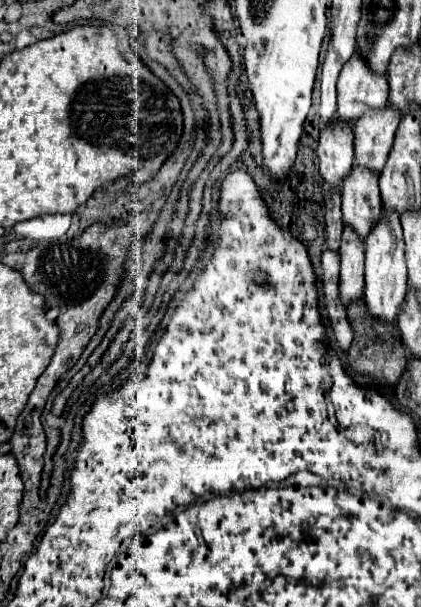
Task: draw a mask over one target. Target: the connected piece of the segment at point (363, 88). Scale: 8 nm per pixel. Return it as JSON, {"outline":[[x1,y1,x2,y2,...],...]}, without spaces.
{"outline":[[351,57,337,81,337,121,355,123,367,109,383,109,383,105,387,105,387,77,371,77,371,73,363,69,363,61]]}

